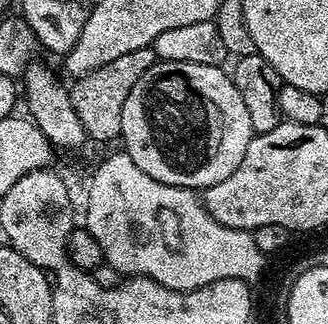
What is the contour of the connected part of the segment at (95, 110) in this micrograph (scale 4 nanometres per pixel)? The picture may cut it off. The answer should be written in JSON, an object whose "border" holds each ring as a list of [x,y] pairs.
{"border":[[[149,46],[136,52],[124,52],[117,60],[104,64],[104,68],[96,68],[96,72],[88,72],[88,76],[77,79],[69,87],[72,108],[76,108],[76,116],[80,116],[80,124],[84,124],[87,139],[93,142],[110,142],[122,133],[122,113],[124,100],[128,100],[128,92],[144,76],[148,68],[154,66],[156,59],[154,51]]]}

